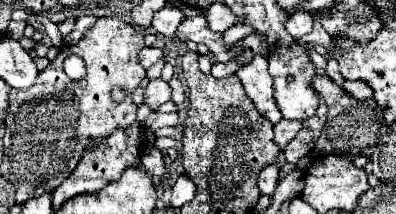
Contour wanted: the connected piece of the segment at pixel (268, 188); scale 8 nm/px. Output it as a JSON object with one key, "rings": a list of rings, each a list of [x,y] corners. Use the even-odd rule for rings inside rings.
{"rings":[[[277,163],[267,165],[259,175],[259,191],[263,195],[273,195],[277,181],[279,181],[279,165]]]}

